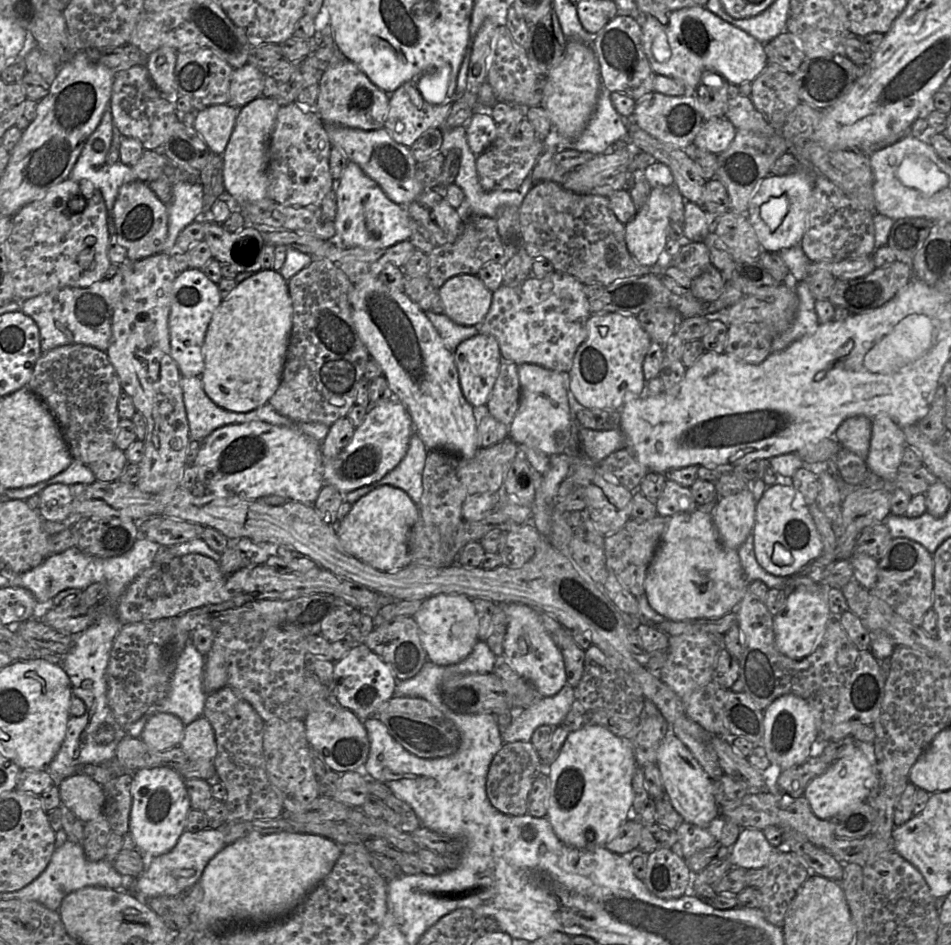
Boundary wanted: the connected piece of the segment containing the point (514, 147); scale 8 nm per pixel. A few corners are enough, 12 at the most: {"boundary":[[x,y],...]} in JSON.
{"boundary":[[499,135],[477,157],[486,191],[514,191],[544,142]]}

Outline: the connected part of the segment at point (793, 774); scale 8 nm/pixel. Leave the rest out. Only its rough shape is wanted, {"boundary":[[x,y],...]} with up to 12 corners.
{"boundary":[[819,756],[783,770],[778,787],[792,797],[830,765]]}

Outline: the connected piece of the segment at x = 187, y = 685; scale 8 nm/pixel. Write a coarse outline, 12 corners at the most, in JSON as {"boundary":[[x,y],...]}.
{"boundary":[[191,642],[180,655],[167,697],[133,723],[139,738],[149,715],[186,726],[203,716],[206,657]]}

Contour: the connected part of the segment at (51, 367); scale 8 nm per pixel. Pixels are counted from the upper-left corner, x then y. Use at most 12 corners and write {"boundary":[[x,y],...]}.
{"boundary":[[83,344],[42,353],[27,388],[73,459],[115,447],[118,375]]}

